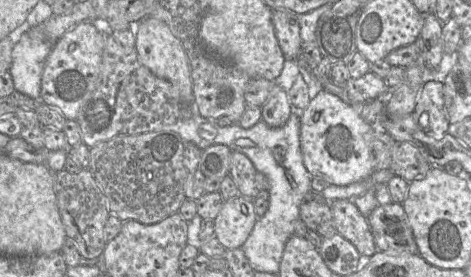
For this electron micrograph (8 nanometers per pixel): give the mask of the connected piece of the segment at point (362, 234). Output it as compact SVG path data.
M351 200L330 202L336 231L351 242L362 257L371 258L379 250L367 218Z

